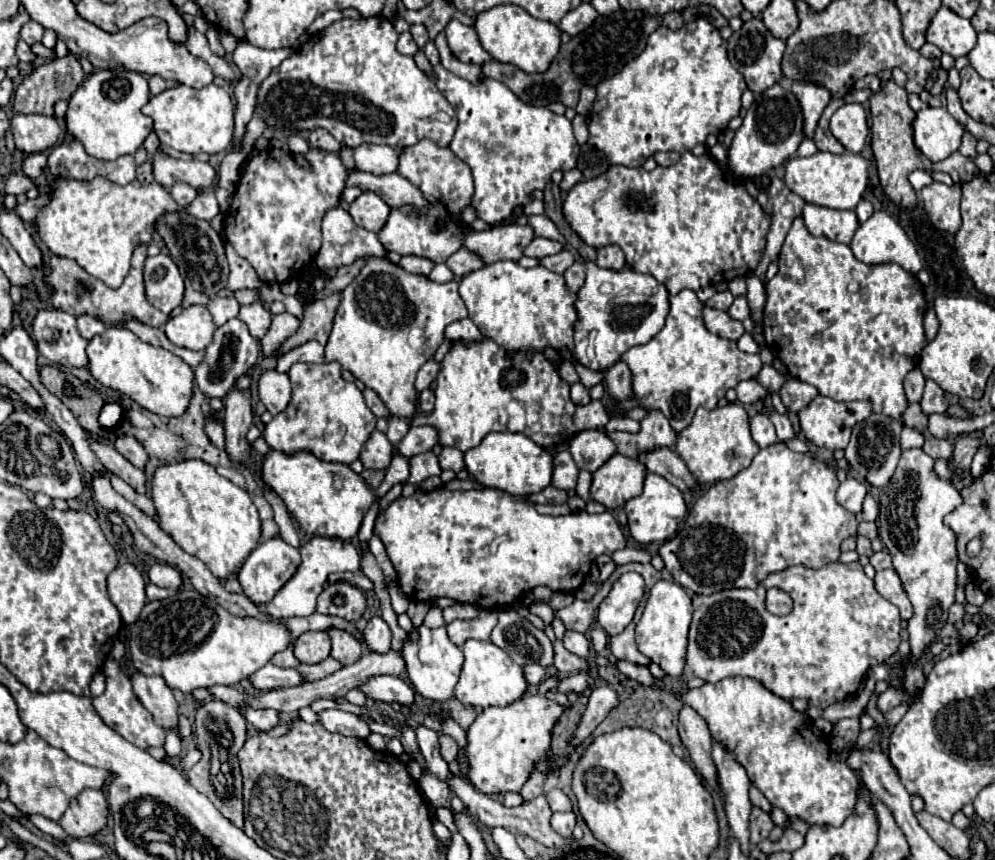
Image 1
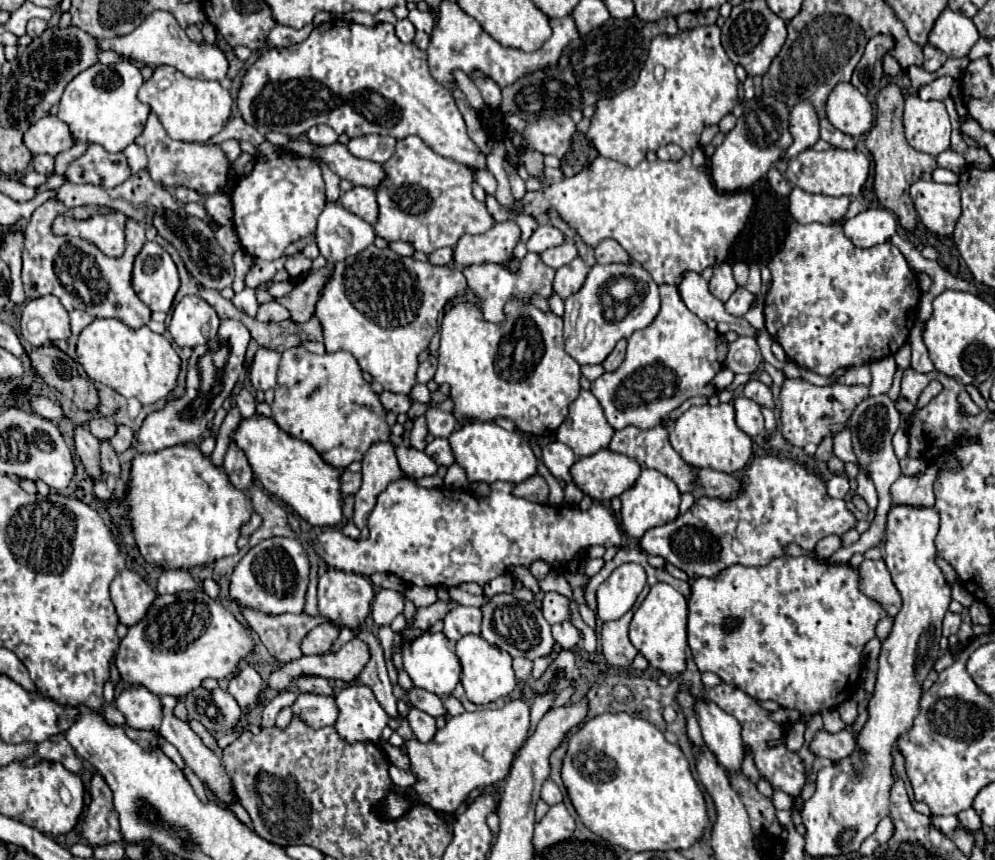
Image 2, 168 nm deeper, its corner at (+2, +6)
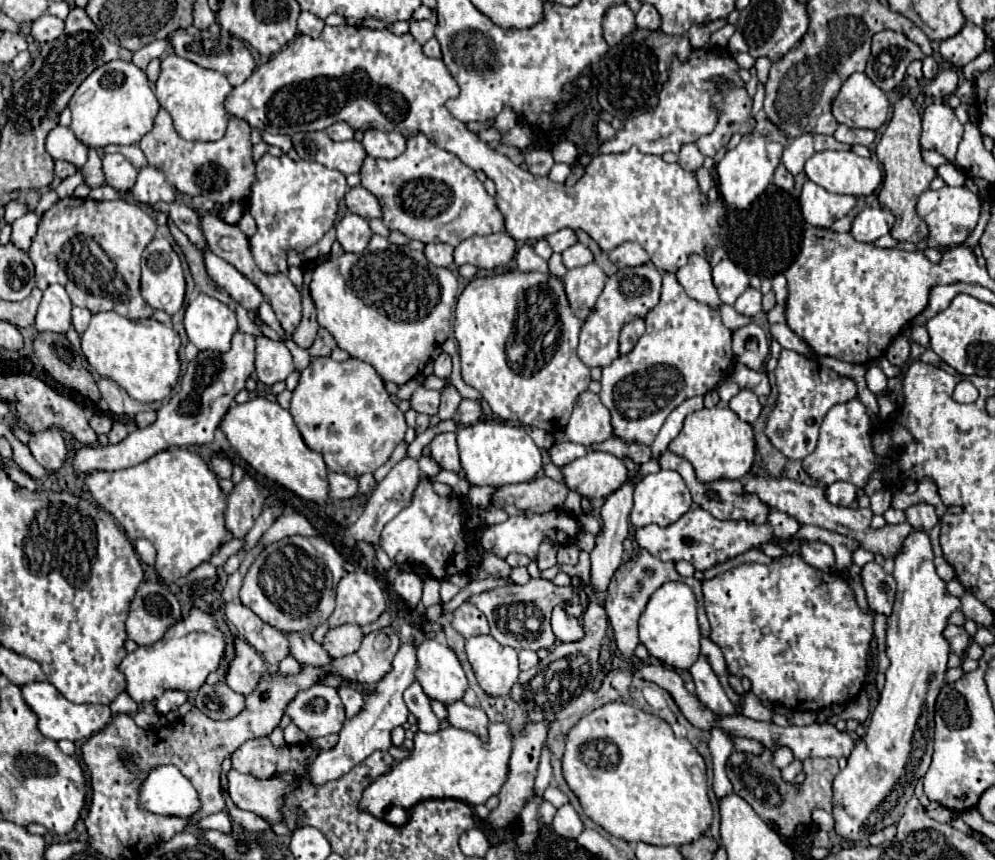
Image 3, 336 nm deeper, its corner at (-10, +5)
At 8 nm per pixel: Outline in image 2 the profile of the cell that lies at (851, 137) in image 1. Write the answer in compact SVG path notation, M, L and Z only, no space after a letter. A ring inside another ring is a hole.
M840 82L826 102L828 122L854 138L866 134L872 128L874 112L868 98L850 82Z

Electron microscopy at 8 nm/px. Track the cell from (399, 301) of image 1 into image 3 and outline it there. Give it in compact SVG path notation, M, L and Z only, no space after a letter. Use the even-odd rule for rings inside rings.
M374 235L362 255L342 253L338 259L326 259L312 271L310 293L318 311L318 325L326 327L340 349L360 361L372 363L384 381L404 385L422 373L432 351L450 335L452 307L458 297L458 275L448 267L434 267L422 251L396 247L386 237Z

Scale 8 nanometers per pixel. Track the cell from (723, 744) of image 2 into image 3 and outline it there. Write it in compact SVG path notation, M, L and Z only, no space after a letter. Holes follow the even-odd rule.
M700 655L698 661L690 667L692 679L696 683L696 695L698 699L716 715L716 717L732 717L738 715L734 703L726 697L722 685L718 683L718 677L710 669L708 661Z

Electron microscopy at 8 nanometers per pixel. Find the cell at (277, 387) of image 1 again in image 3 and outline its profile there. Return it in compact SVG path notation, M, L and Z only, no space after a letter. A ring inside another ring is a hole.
M256 337L256 375L264 385L286 381L294 369L292 353L284 343L268 337Z

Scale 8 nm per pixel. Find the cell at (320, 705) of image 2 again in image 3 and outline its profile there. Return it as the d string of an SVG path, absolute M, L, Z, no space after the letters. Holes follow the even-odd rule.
M326 683L300 691L300 695L296 695L296 699L286 707L286 713L310 739L338 733L346 719L336 689Z

